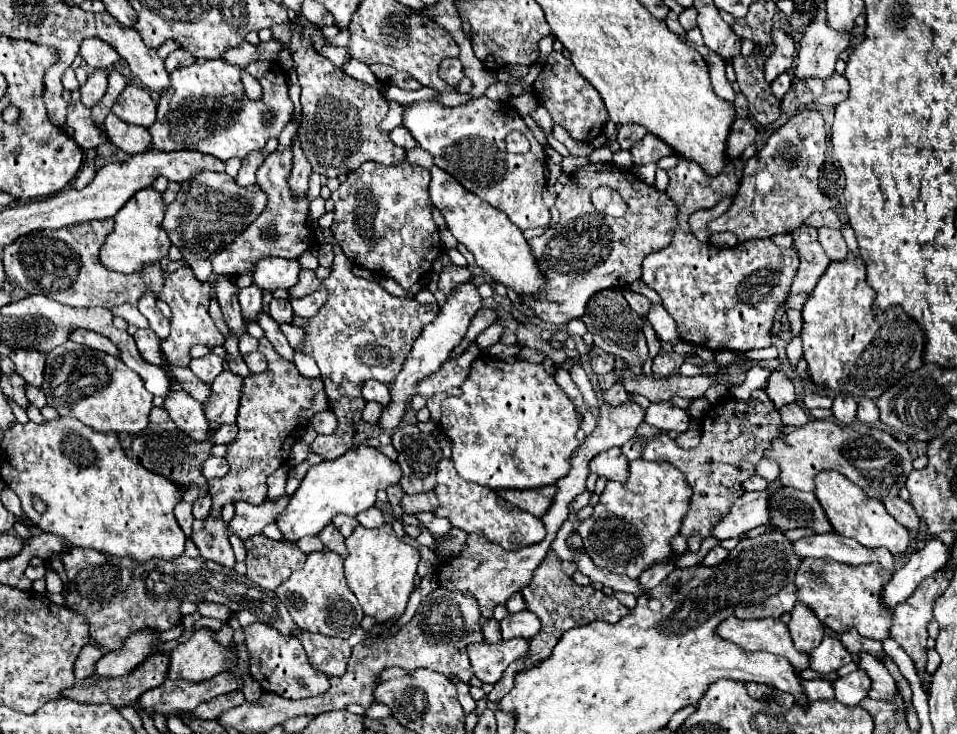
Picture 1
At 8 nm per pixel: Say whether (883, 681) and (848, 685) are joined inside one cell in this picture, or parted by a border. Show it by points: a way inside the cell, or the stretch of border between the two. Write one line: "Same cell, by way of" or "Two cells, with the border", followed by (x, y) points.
Two cells, with the border (860, 669), (866, 670), (866, 673), (869, 674), (870, 681), (872, 682), (868, 693), (868, 697)

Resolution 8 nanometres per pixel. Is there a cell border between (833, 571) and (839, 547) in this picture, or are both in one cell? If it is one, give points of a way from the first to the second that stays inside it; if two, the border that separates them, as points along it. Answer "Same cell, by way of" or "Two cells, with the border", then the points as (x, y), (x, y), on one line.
Two cells, with the border (802, 558), (822, 558), (855, 566), (878, 562), (878, 565), (881, 565), (892, 575)

